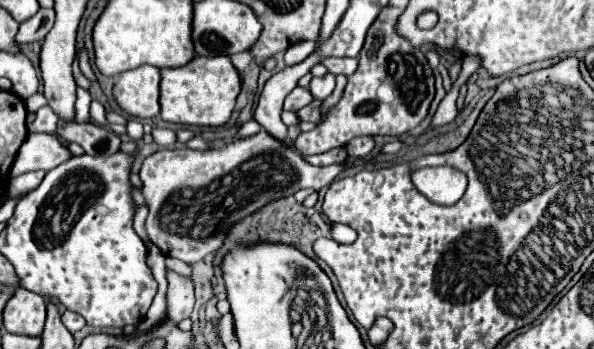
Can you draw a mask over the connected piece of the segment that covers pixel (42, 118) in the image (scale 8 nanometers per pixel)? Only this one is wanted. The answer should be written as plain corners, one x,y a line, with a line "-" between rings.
44,106
36,112
36,118
32,124
28,124
28,130
30,132
54,132
56,130
56,114
52,112
50,106

